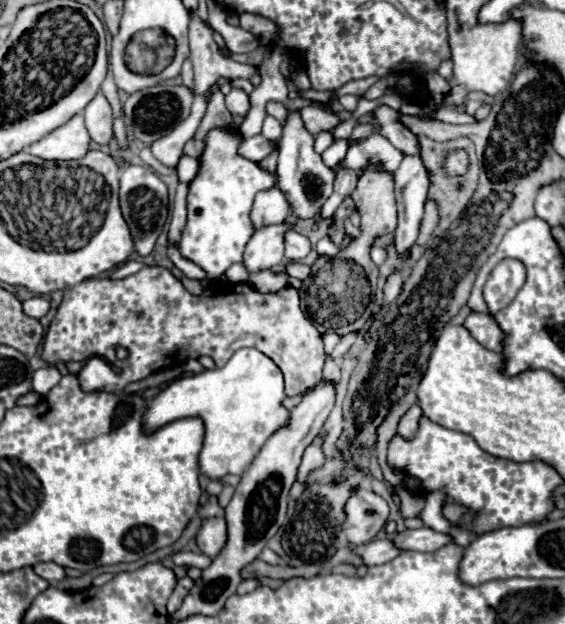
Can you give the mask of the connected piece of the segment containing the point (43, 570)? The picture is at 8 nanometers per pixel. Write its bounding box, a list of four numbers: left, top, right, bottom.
[32,563,66,585]

